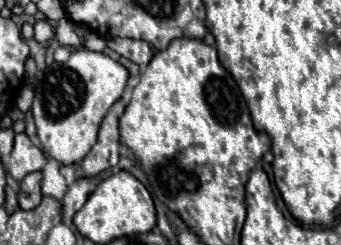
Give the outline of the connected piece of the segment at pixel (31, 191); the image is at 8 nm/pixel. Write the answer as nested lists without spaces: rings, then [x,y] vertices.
[[[30,172],[24,176],[20,182],[20,192],[18,192],[18,206],[22,210],[32,210],[40,204],[42,192],[40,192],[40,182],[42,182],[42,172]]]

